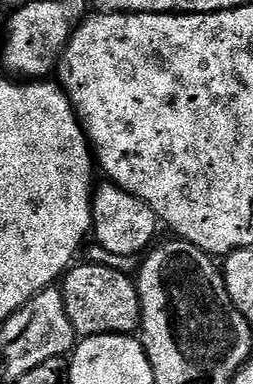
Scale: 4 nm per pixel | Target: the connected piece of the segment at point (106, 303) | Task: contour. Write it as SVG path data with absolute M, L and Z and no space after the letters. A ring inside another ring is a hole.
M81 263L72 266L61 283L61 290L67 300L67 311L71 314L71 323L76 332L83 337L134 332L143 317L143 300L139 297L136 280L103 263Z

